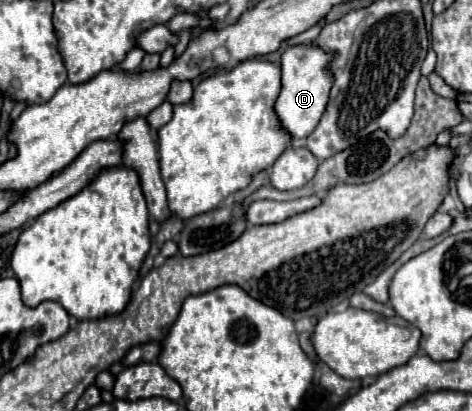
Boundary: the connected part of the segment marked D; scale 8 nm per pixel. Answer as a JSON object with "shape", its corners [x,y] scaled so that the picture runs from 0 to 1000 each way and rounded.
{"shape":[[[636,107],[636,112],[610,112],[593,136],[593,170],[597,170],[597,219],[585,238],[581,273],[589,282],[593,311],[614,326],[623,341],[648,336],[674,302],[682,273],[695,253],[699,229],[699,175],[691,175],[691,127],[682,127],[665,107]]]}

